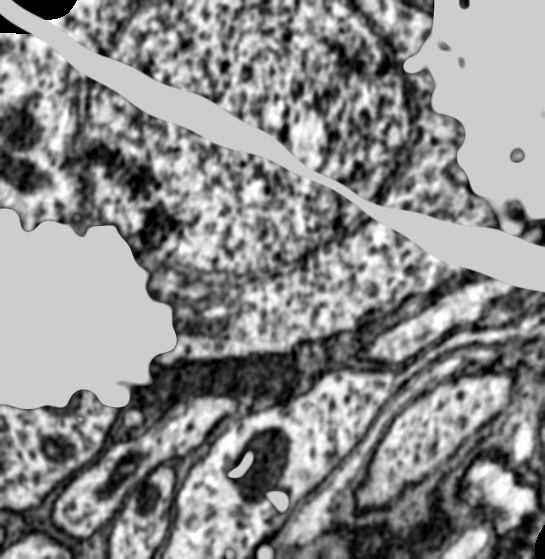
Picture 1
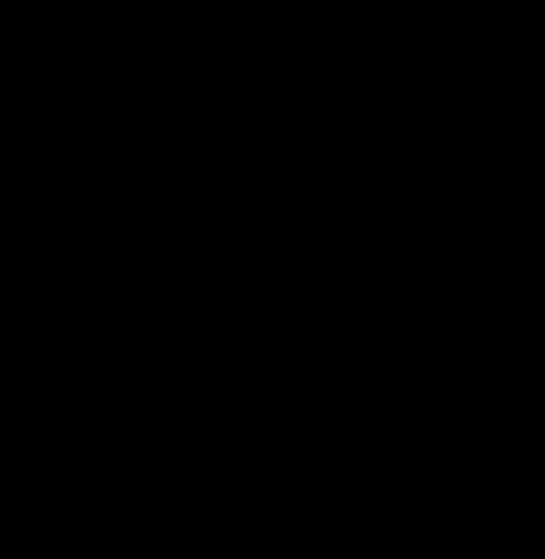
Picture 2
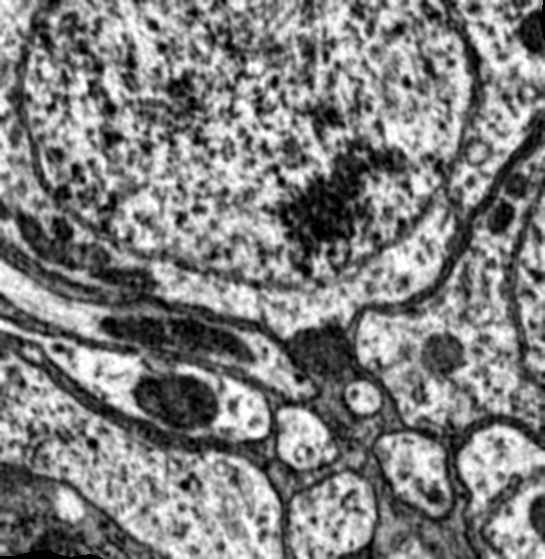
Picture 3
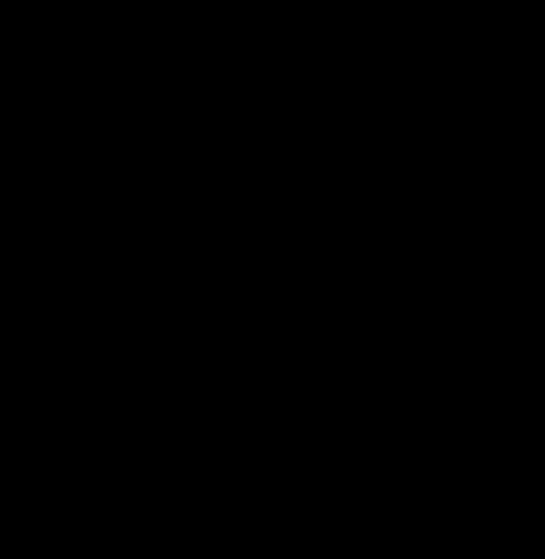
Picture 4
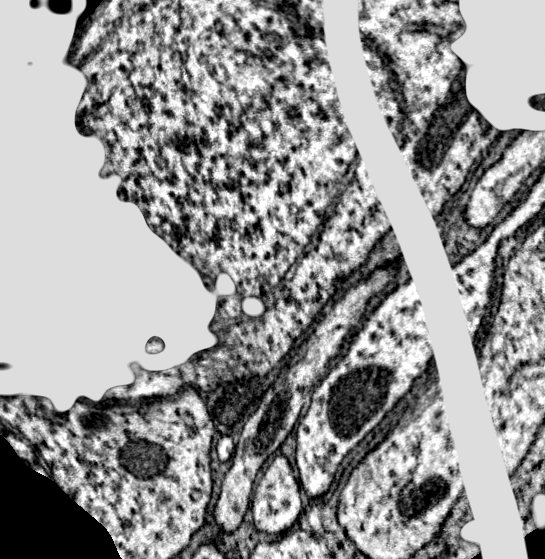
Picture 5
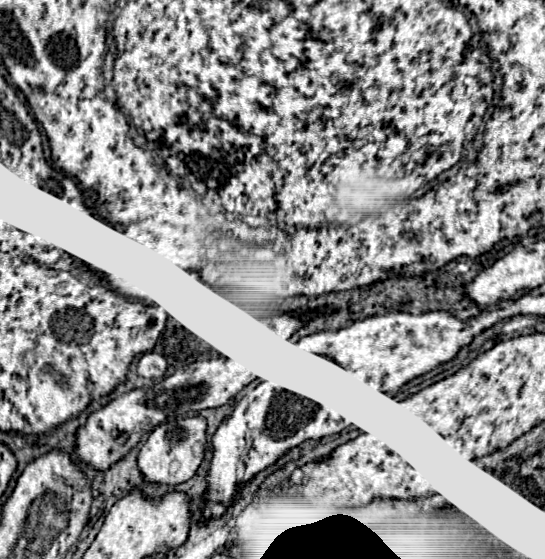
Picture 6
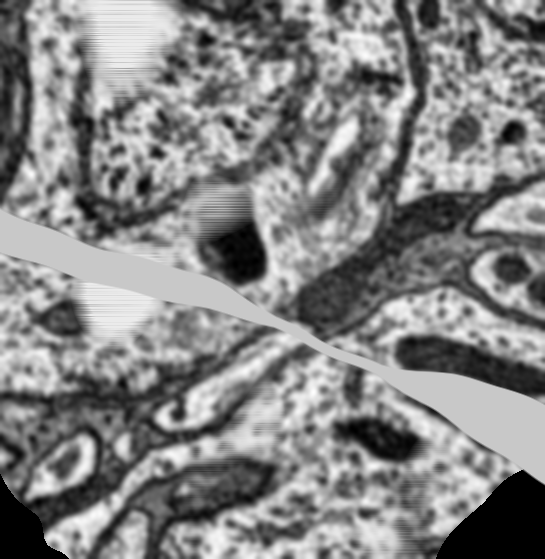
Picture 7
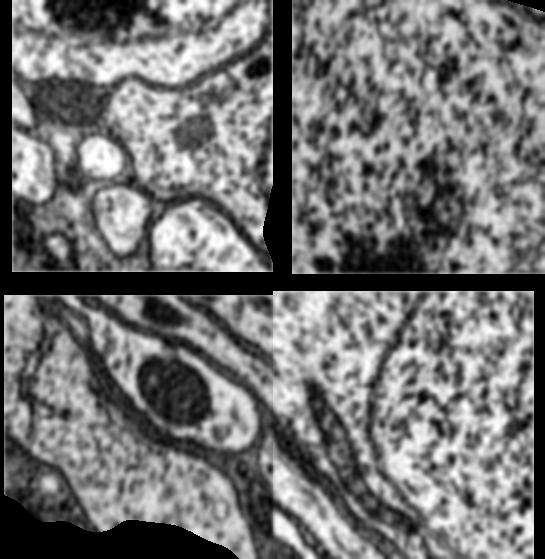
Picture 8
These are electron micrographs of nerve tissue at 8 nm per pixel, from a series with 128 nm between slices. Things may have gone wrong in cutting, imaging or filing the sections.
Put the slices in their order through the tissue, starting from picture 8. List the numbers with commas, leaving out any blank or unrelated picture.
8, 3, 5, 6, 1, 7

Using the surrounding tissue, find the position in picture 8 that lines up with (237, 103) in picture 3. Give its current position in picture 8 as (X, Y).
(343, 117)

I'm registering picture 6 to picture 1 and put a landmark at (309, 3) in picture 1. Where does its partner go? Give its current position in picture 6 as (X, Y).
(381, 12)

